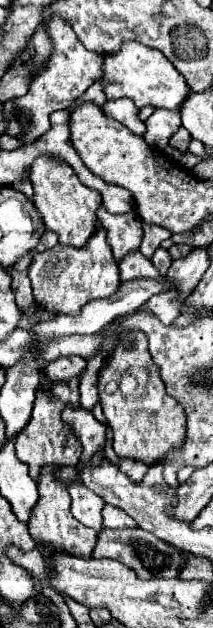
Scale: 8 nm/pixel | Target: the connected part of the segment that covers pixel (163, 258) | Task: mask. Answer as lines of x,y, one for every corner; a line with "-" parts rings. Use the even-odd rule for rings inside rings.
156,251
154,257
152,257
152,263
154,263
154,267
156,267
162,275
166,275
166,271
170,269
172,257
168,255
168,251

